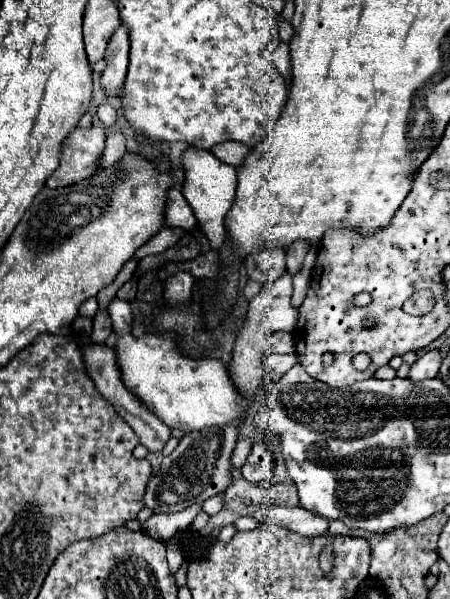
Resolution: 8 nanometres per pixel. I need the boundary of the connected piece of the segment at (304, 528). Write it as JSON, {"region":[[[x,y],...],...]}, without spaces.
{"region":[[[270,507],[270,521],[298,535],[316,537],[328,533],[328,519],[312,515],[312,511],[304,511],[304,507]]]}

